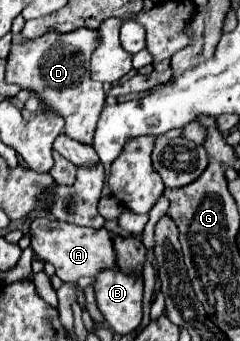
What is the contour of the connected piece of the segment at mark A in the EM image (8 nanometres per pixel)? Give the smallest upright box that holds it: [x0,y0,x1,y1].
[30,217,114,281]

